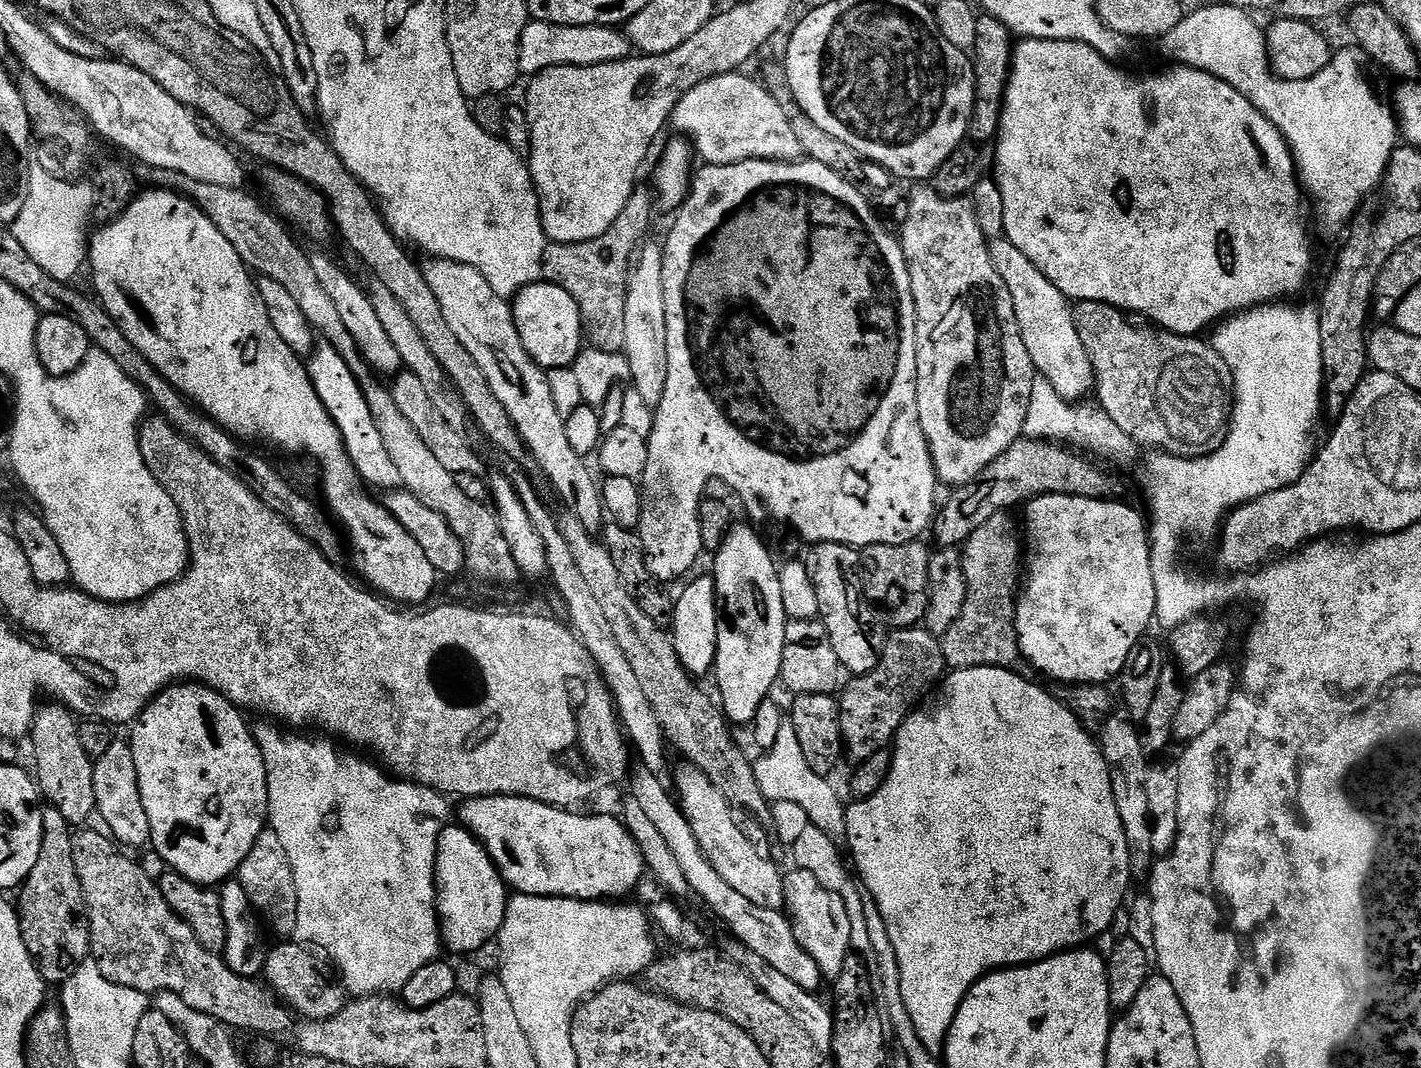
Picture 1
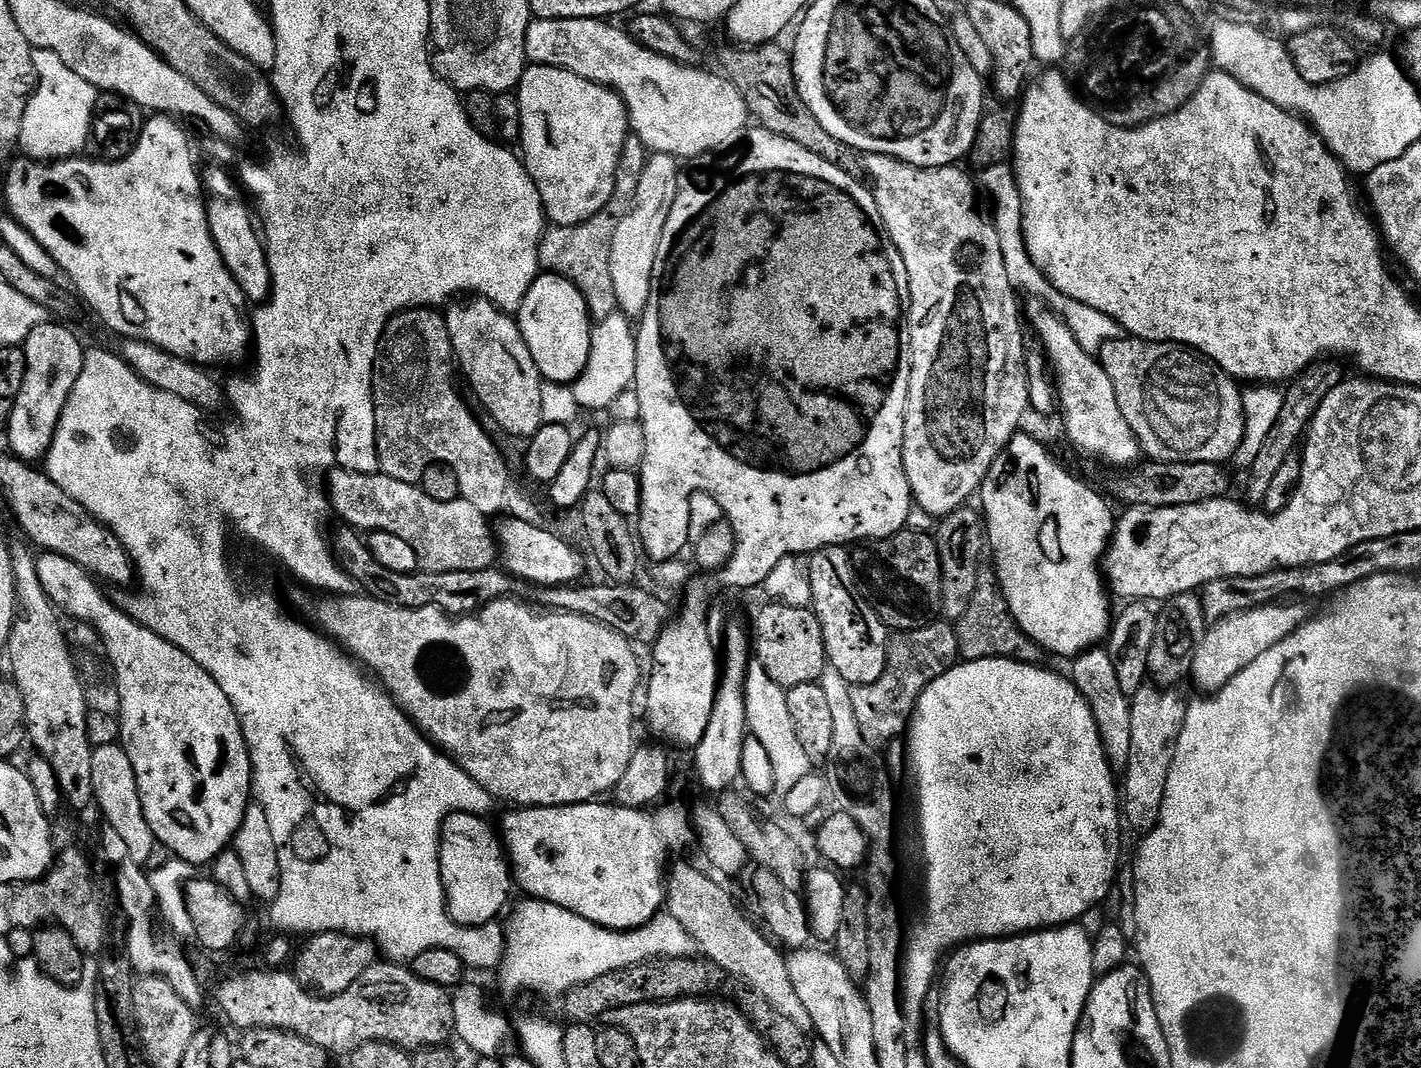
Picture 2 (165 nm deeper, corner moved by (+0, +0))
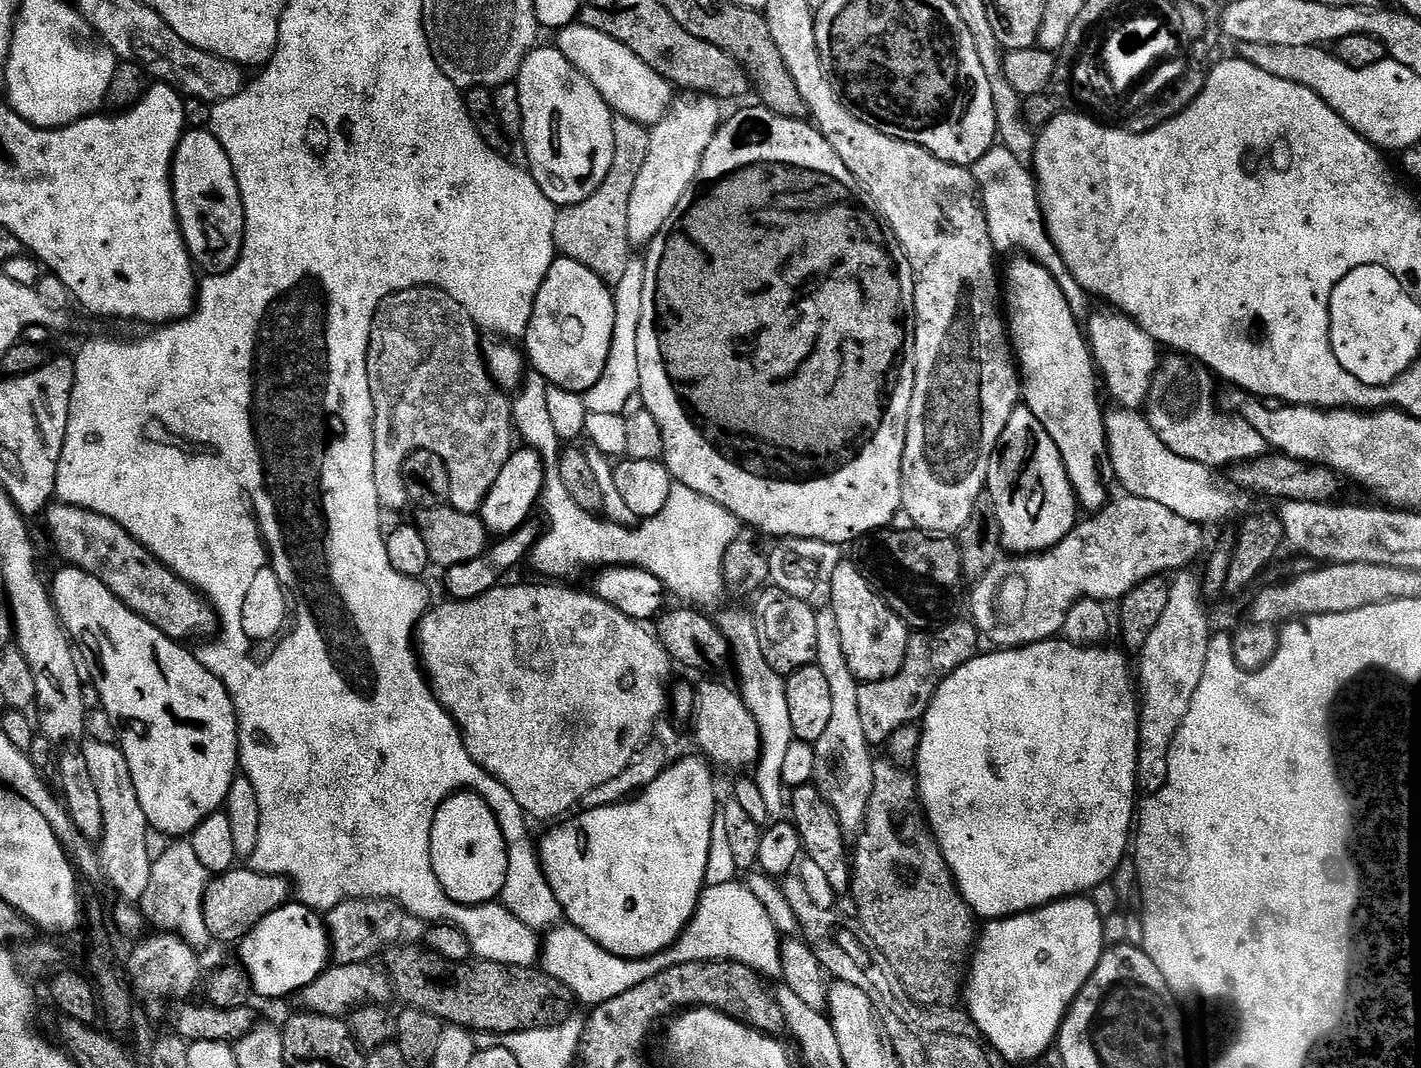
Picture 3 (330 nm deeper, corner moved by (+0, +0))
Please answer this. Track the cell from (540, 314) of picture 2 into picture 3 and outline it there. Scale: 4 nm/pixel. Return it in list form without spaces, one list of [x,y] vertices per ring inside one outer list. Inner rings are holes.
[[[568,256],[553,259],[534,298],[530,326],[522,338],[526,360],[551,387],[586,393],[598,382],[614,336],[615,298],[604,279]]]

